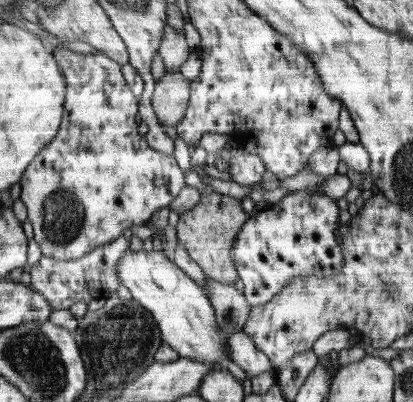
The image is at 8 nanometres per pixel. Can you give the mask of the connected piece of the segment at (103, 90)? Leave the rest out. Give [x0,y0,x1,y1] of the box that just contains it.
[20,45,184,260]

